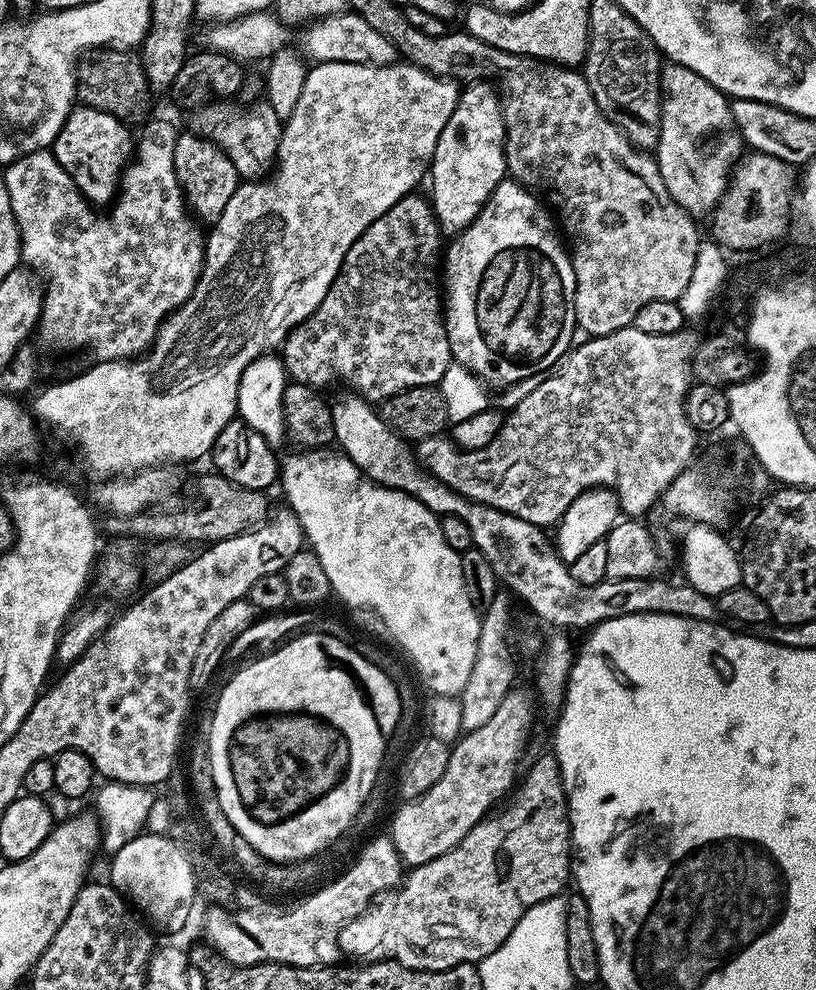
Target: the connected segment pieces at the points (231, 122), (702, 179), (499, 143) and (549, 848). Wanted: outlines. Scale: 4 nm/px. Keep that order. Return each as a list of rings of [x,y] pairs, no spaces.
[[[212,100],[208,103],[200,106],[205,108],[195,109],[196,117],[193,118],[191,127],[218,145],[229,156],[230,162],[245,181],[252,182],[271,173],[276,164],[280,136],[284,133],[283,123],[278,114],[274,114],[273,107],[265,100],[259,100],[249,108],[232,104],[236,102],[228,100]]]
[[[665,63],[660,69],[660,94],[660,140],[654,149],[656,165],[673,202],[693,217],[700,218],[704,211],[705,215],[715,208],[724,195],[740,157],[745,155],[746,145],[732,117],[729,97],[694,70]]]
[[[472,82],[459,93],[454,114],[446,122],[432,155],[430,203],[440,231],[461,232],[484,208],[494,190],[506,178],[508,163],[504,157],[504,109],[497,89],[488,82]]]
[[[547,755],[538,757],[529,766],[528,773],[525,776],[523,773],[507,803],[495,814],[478,821],[462,842],[430,862],[415,865],[404,885],[397,890],[396,897],[386,901],[380,912],[372,906],[361,916],[346,922],[340,931],[341,953],[345,957],[361,956],[359,959],[364,962],[397,960],[402,966],[415,968],[418,972],[441,972],[459,964],[475,965],[506,942],[510,930],[514,930],[518,918],[522,918],[530,906],[561,895],[565,891],[564,883],[570,880],[568,799],[555,755]]]

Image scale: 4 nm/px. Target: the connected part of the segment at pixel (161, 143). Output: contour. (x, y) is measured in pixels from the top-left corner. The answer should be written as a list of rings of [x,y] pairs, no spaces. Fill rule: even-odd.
[[[152,120],[148,129],[138,136],[138,151],[134,159],[125,168],[123,176],[120,177],[120,187],[114,203],[107,209],[108,216],[99,216],[97,209],[85,200],[83,194],[74,186],[70,174],[62,170],[62,166],[52,155],[51,151],[41,150],[31,152],[22,158],[18,158],[13,164],[3,169],[2,178],[6,182],[6,190],[10,190],[10,210],[14,210],[16,225],[20,231],[20,258],[29,269],[35,270],[42,277],[44,285],[44,305],[40,310],[40,323],[38,325],[38,337],[48,352],[89,352],[93,361],[101,360],[130,360],[152,347],[156,335],[164,325],[168,315],[177,312],[194,292],[194,286],[204,269],[204,245],[206,243],[205,233],[200,233],[201,225],[194,219],[185,203],[184,192],[180,188],[178,175],[174,168],[174,146],[178,128],[175,128],[168,120]]]

